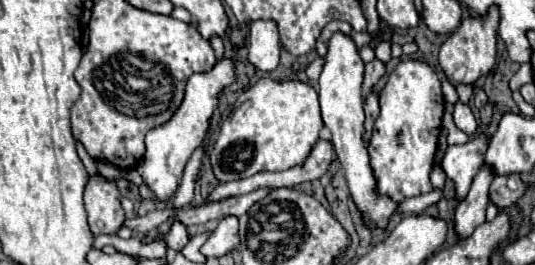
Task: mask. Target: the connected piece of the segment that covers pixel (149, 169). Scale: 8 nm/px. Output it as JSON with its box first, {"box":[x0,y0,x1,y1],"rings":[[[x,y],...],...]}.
{"box":[137,60,235,202],"rings":[[[221,60],[217,62],[209,72],[203,74],[193,74],[187,82],[187,90],[185,90],[185,100],[179,106],[179,110],[161,126],[151,128],[147,132],[147,152],[141,160],[141,164],[137,166],[143,184],[151,190],[153,200],[155,202],[167,202],[183,176],[183,168],[191,156],[191,152],[205,140],[207,136],[207,128],[209,128],[209,118],[213,116],[215,108],[217,108],[217,94],[229,86],[233,82],[233,68],[235,68],[235,60]]]}

